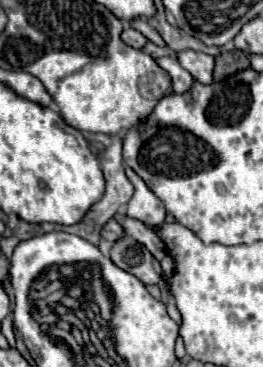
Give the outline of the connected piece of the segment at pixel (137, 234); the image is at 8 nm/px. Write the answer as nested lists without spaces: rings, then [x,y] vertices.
[[[128,216],[122,218],[122,226],[126,228],[126,232],[128,232],[136,242],[144,244],[156,260],[162,260],[162,258],[166,256],[166,252],[164,252],[164,242],[156,236],[156,232],[154,232],[152,228],[146,228],[142,222],[132,220],[132,218],[128,218]]]

